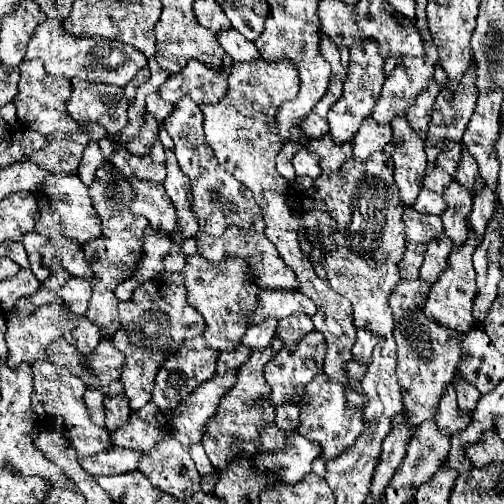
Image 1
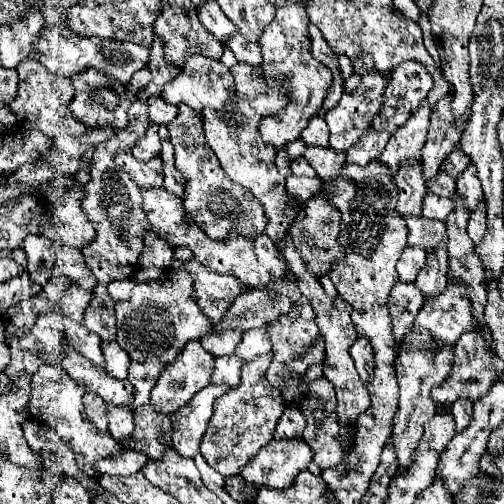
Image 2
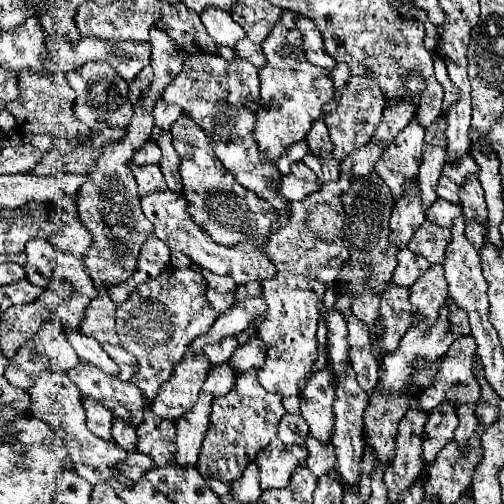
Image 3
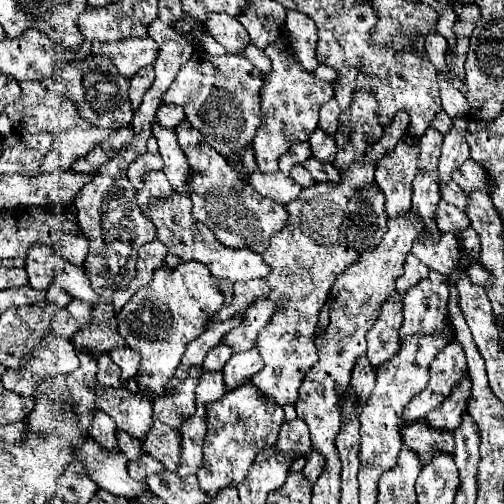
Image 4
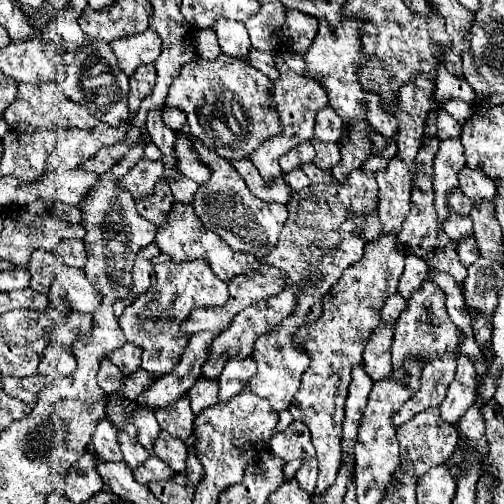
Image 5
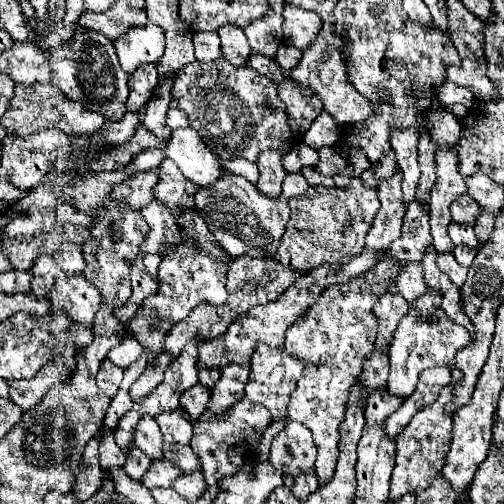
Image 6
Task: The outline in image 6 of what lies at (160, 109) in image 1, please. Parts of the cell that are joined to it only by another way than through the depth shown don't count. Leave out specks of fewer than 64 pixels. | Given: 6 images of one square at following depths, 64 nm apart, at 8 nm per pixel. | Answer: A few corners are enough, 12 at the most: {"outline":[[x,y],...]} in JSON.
{"outline":[[170,110],[166,114],[166,124],[172,130],[186,128],[184,112]]}

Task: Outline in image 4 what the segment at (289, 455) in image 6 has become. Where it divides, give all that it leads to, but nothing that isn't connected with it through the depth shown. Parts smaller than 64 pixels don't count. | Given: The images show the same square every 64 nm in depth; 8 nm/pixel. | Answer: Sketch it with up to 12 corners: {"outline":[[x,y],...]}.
{"outline":[[286,420],[276,446],[284,452],[310,452],[308,426]]}

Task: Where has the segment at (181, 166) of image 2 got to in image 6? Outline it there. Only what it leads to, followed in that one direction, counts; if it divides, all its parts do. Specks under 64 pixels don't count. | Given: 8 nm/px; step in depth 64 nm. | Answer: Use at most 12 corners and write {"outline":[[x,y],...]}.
{"outline":[[222,170],[194,194],[232,256],[276,254],[284,196]]}

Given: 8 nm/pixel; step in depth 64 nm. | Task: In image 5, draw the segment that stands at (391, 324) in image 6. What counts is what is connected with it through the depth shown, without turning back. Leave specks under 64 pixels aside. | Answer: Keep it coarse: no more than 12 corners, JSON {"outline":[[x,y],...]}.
{"outline":[[400,294],[388,296],[382,308],[382,322],[396,320],[404,310]]}

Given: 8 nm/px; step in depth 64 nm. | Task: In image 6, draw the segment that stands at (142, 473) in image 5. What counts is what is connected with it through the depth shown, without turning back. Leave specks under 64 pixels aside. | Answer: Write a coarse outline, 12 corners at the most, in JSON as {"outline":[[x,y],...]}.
{"outline":[[154,460],[140,482],[168,488],[182,472],[168,460]]}

